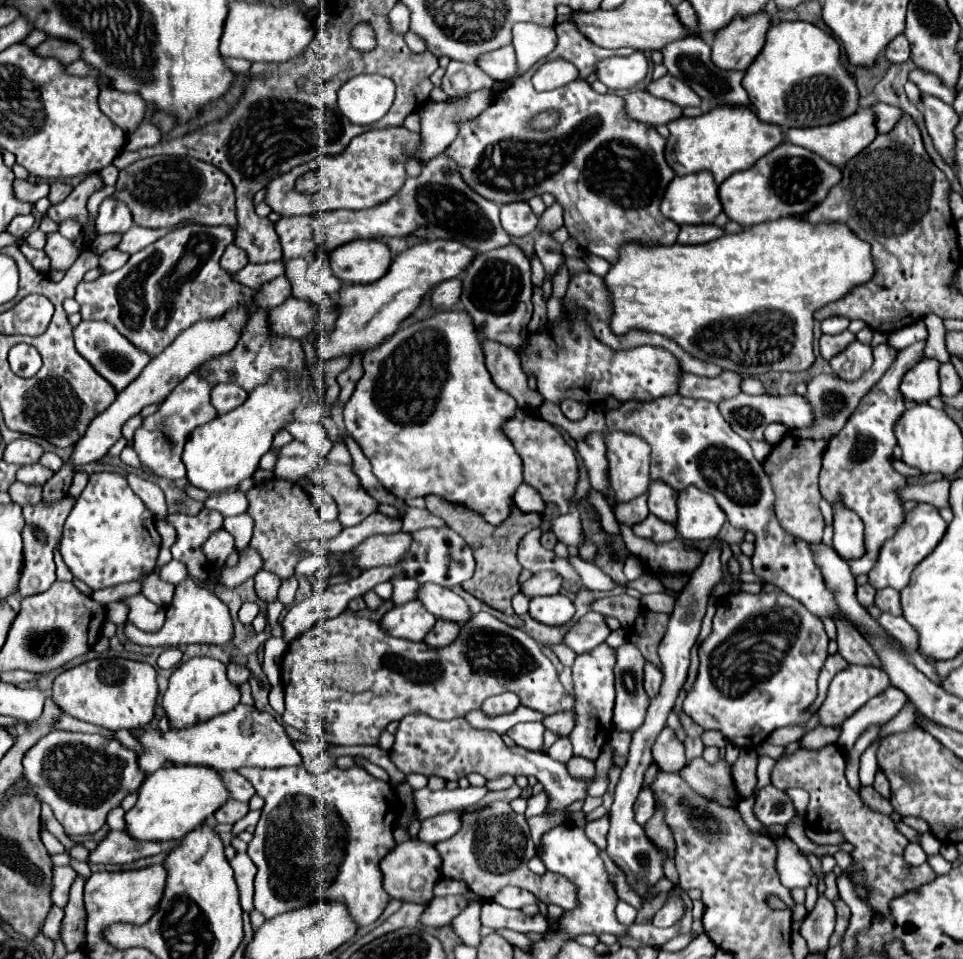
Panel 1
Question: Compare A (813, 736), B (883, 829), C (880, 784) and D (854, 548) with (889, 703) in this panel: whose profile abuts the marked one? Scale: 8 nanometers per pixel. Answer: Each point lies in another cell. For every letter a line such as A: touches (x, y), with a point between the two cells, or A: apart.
A: touches (837, 735)
B: touches (840, 748)
C: apart
D: apart

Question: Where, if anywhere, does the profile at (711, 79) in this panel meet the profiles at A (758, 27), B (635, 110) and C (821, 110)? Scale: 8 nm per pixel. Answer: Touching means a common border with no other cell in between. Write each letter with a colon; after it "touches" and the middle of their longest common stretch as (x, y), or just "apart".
A: touches (716, 66)
B: apart
C: touches (745, 89)

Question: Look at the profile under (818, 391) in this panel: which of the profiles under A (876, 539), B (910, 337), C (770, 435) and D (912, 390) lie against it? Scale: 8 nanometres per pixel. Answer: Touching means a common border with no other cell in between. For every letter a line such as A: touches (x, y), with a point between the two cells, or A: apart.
A: touches (871, 389)
B: touches (891, 347)
C: touches (781, 437)
D: apart

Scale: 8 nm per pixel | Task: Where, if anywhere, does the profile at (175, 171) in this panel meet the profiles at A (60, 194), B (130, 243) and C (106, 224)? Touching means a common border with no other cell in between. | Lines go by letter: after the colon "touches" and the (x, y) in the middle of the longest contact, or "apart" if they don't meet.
A: apart
B: touches (152, 229)
C: touches (124, 205)

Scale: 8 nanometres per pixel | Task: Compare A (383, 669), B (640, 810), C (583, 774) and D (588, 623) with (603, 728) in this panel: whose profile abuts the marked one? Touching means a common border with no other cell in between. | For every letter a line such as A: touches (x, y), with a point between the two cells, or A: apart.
A: touches (574, 700)
B: apart
C: touches (583, 758)
D: touches (591, 649)

